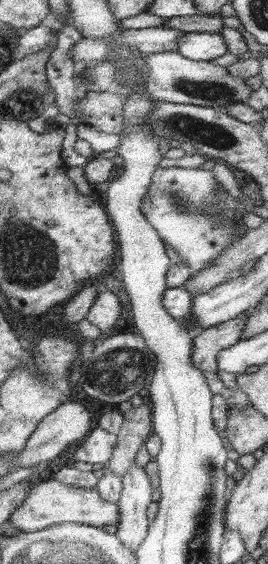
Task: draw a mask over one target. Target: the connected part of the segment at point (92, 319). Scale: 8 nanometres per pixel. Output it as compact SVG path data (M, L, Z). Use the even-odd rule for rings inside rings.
M111 289L97 292L97 295L84 319L101 329L104 335L109 334L119 321L121 313L119 298Z

